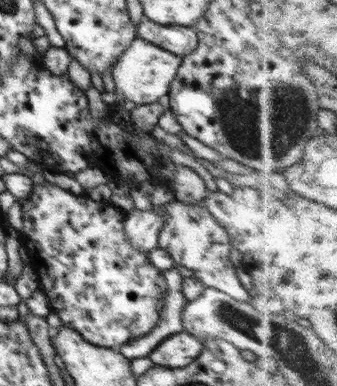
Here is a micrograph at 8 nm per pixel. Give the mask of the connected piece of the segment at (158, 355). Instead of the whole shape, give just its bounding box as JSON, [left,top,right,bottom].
[148,330,204,368]

